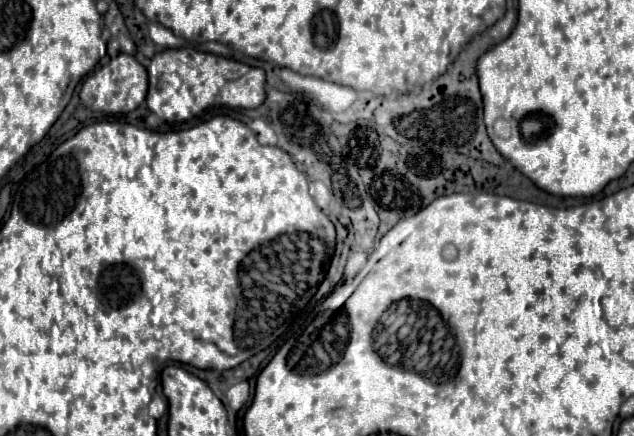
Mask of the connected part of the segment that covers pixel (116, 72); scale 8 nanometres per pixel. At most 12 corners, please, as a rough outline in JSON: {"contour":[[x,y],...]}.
{"contour":[[130,54],[92,72],[80,102],[126,114],[146,98],[148,72]]}

